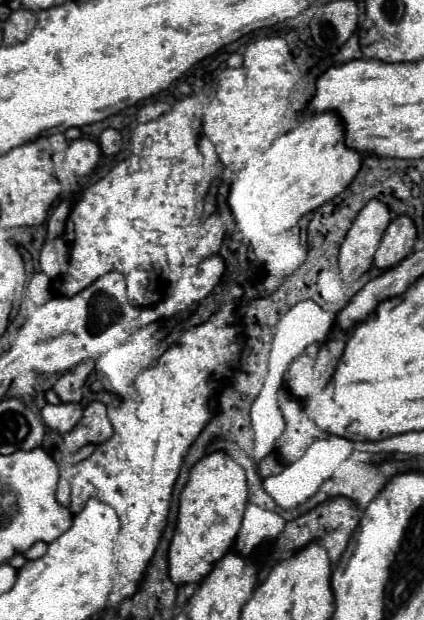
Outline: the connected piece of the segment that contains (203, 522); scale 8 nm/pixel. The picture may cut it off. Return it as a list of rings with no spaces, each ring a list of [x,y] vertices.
[[[214,452],[196,462],[188,484],[180,494],[178,524],[168,552],[168,570],[172,582],[200,582],[210,574],[214,564],[232,548],[232,540],[236,540],[236,532],[240,530],[246,504],[246,476],[232,458],[228,458],[224,452]]]

